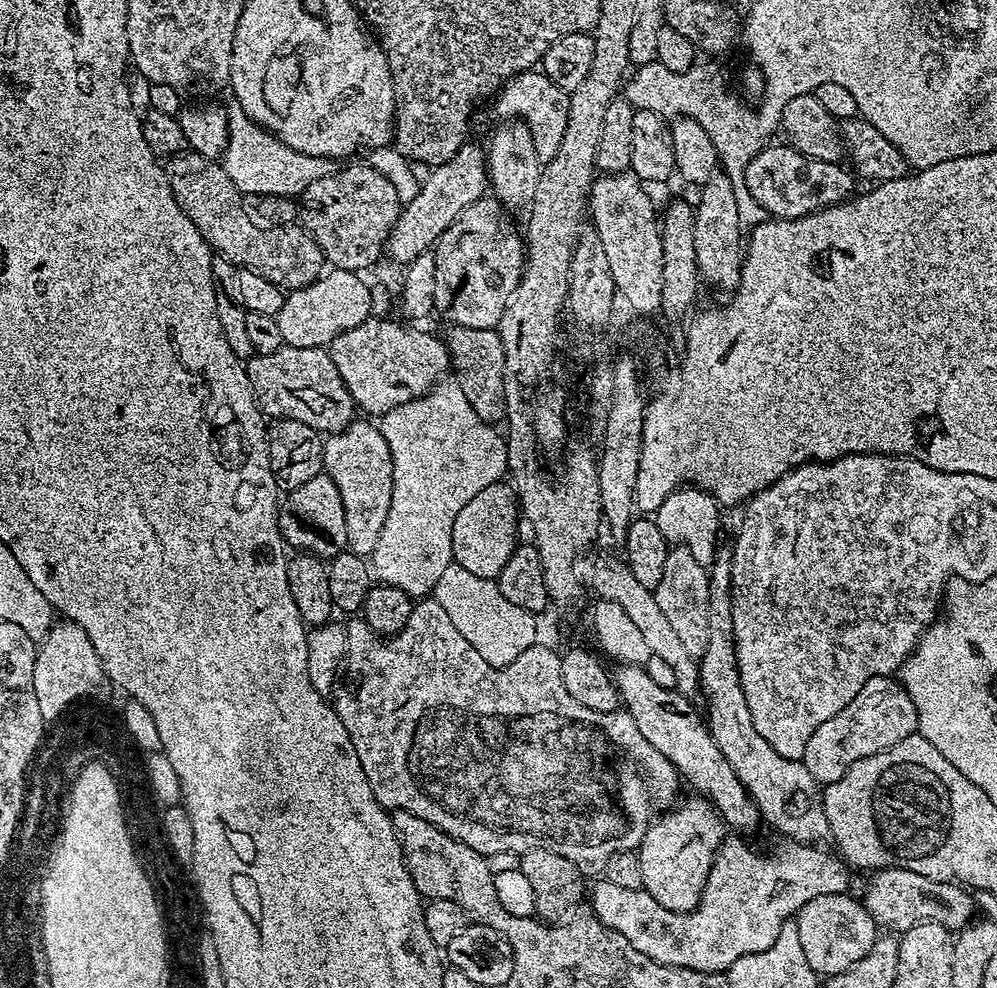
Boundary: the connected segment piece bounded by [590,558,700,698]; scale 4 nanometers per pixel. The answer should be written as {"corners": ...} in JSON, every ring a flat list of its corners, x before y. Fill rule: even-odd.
{"corners":[[623,559,604,560,596,569,590,572,590,588,597,592,601,600,616,602,622,606,623,612,635,623,635,627,643,635,651,655,666,658,666,662,674,669,674,682,676,691,689,698,695,697,700,692,700,667,697,657,690,655,686,646,678,639,678,633,670,627,666,614,658,607,656,593,651,588,641,586,630,574,627,563]]}

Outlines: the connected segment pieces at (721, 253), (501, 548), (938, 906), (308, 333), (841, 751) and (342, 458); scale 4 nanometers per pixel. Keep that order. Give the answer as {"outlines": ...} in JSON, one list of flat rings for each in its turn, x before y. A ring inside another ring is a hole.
{"outlines":[[[717,170,706,183,699,185,698,192,700,197,694,200,694,254,700,279,705,285,735,290,740,287,742,231,738,224,737,199,734,198,730,178,723,170]],[[507,483,491,484,482,490,482,494,474,494,474,498,470,498,470,502,458,510,458,518,454,518,454,563,462,566,462,570,470,570,470,574,478,574,478,578,495,580,518,543,516,516,518,520,516,493]],[[878,868,871,873,868,880,868,889,862,893,862,899,866,910,874,918,874,922,881,929,892,934,902,934,910,930,916,924,934,922,946,926,950,930,959,930,971,924,974,919,976,904,972,901,973,893,969,889,955,882,938,882,930,878,922,878,922,874,914,874,914,870,902,870,901,868]],[[341,268,329,269,306,287,291,289,284,298,277,316,278,328,287,347,321,348,331,345,340,333,354,329,371,319,372,290,359,273]],[[875,676,854,694,854,698,834,718,822,722,814,734,810,734,810,742,806,742,803,754,806,770,815,778,816,783,827,786,838,782,854,762,862,758,870,758,898,742,902,738,913,735,917,731,918,714,914,710,914,702,910,702,910,694,906,694,903,684,892,676]],[[356,418,342,431,331,433,324,440,323,471,338,486,338,494,342,494,347,551,371,557,374,546,378,546,378,534,386,526,386,514,390,514,390,494,394,494,394,462,379,427,371,419]]]}

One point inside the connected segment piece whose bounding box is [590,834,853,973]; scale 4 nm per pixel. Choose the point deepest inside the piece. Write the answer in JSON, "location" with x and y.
{"location":[748,898]}

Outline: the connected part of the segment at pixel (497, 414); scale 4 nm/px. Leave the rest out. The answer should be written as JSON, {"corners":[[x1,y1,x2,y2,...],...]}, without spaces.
{"corners":[[453,324,447,329,446,343,450,357,450,368,458,386,462,386,462,394,474,406,478,418,495,425,496,420,503,421,506,416,504,406,504,371,506,370,506,350,502,346,502,338,496,328,467,328]]}

